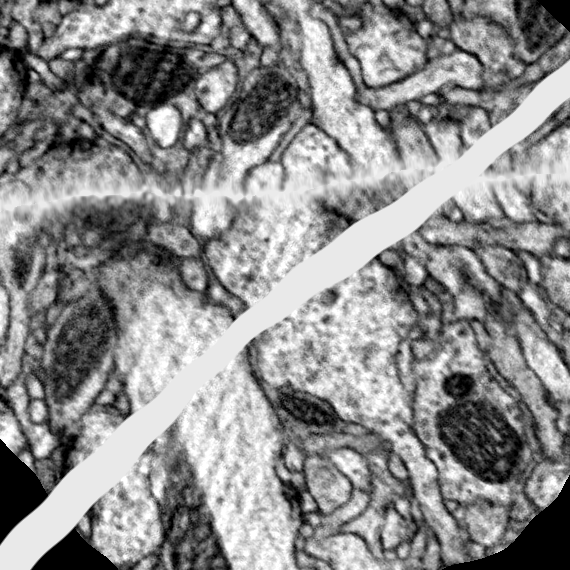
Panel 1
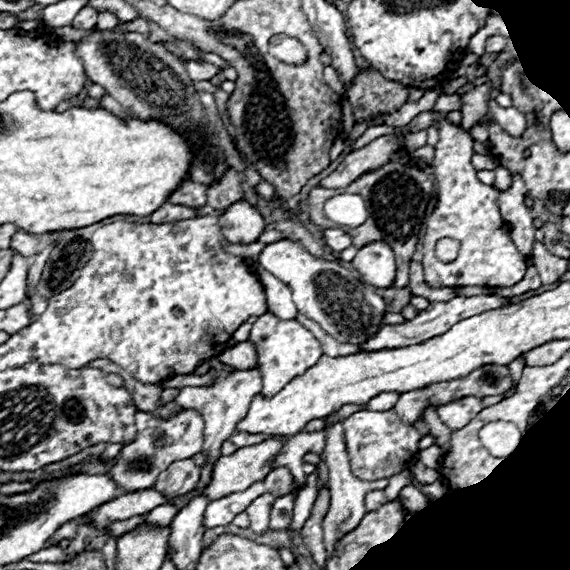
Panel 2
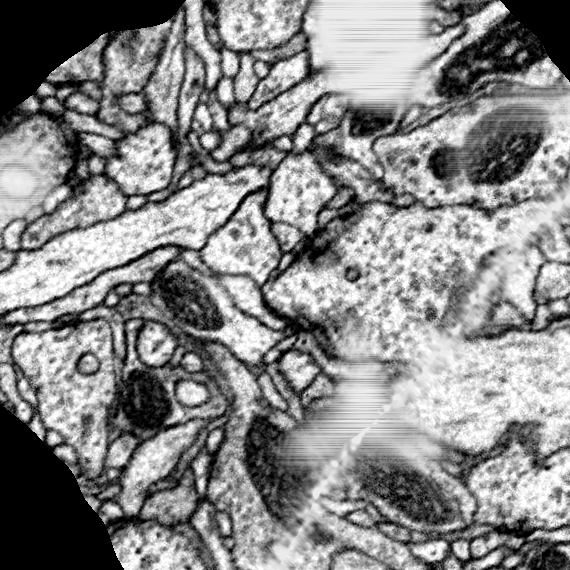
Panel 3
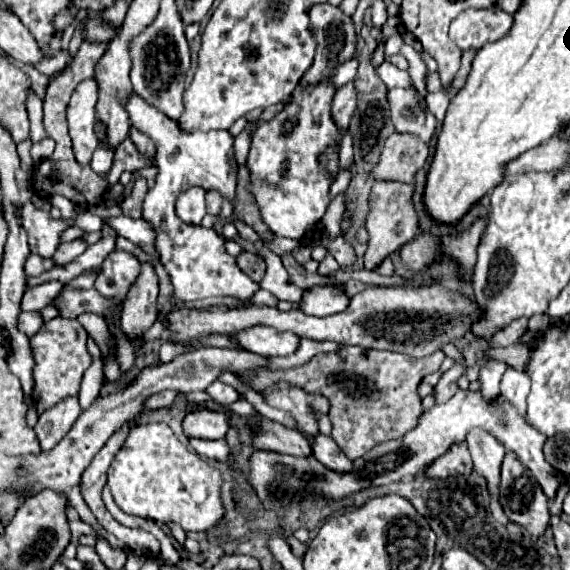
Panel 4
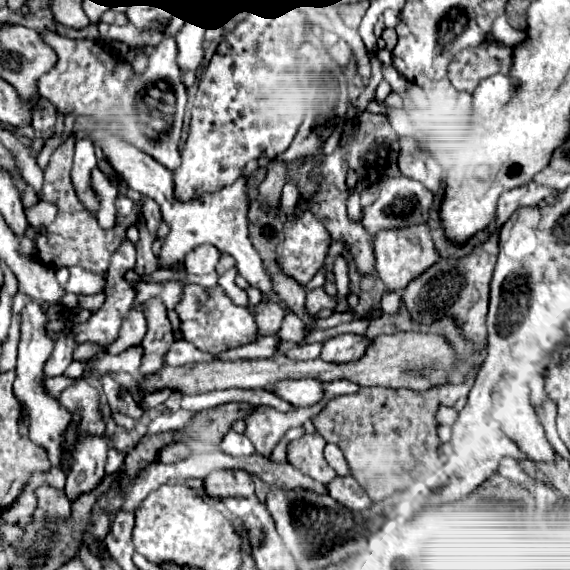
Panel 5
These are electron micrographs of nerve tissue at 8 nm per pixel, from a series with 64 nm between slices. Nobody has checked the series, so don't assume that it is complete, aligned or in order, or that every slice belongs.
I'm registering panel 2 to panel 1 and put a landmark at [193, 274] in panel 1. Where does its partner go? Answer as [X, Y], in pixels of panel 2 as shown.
[196, 195]

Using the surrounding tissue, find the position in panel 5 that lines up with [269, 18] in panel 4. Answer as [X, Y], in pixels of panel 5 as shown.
[263, 68]

